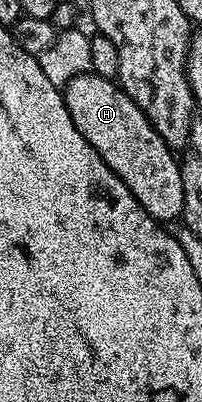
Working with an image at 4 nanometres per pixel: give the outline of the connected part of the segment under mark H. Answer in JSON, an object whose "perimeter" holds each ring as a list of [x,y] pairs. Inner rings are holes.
{"perimeter":[[[89,72],[71,78],[63,87],[64,103],[70,112],[70,120],[82,132],[82,136],[102,156],[108,167],[130,188],[130,192],[142,204],[144,211],[161,224],[169,224],[184,213],[182,176],[177,155],[154,132],[150,120],[130,100],[126,91],[111,78]]]}

